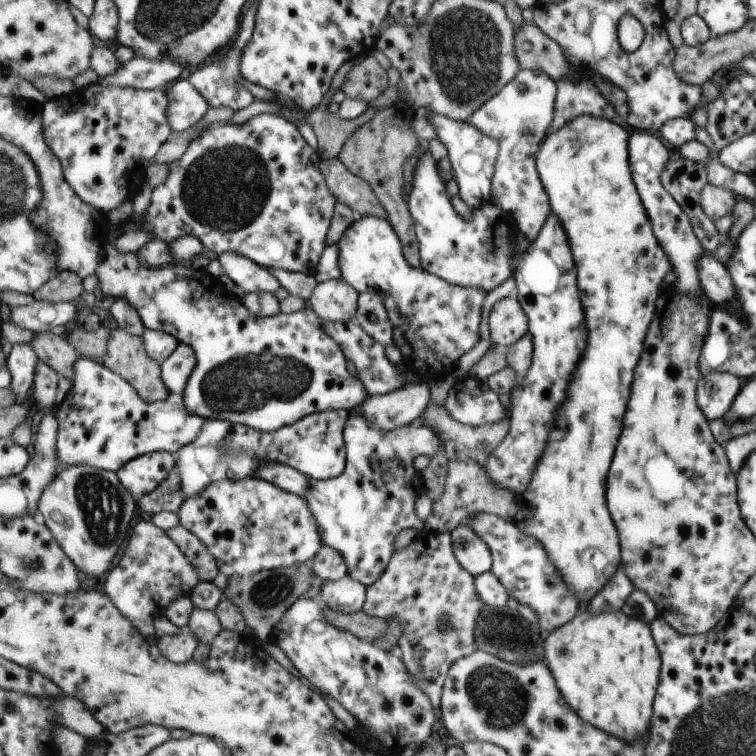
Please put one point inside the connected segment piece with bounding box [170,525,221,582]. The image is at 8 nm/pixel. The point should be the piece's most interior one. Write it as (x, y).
(196, 550)

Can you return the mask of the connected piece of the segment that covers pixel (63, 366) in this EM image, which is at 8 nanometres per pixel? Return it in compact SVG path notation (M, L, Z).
M40 331L31 343L34 350L37 351L41 361L51 365L60 375L69 376L73 381L75 378L75 363L81 358L78 350L69 342L66 337L56 336L54 332Z

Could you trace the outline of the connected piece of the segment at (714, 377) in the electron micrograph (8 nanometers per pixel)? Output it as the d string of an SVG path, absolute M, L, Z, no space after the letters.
M710 372L698 385L698 404L708 420L723 418L742 391L740 378L732 373Z

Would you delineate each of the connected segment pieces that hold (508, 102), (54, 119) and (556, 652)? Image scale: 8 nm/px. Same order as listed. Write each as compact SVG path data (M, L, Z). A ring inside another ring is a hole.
M522 69L503 91L480 106L466 120L485 136L498 142L499 156L491 181L490 202L513 218L514 224L529 240L529 244L539 236L552 214L546 186L539 177L537 159L547 129L554 122L557 97L558 84L546 73Z
M92 85L88 91L79 89L60 100L52 99L45 108L45 132L48 143L63 163L63 170L74 191L96 209L112 213L128 199L133 200L142 182L146 182L150 160L170 141L175 130L169 115L171 96L168 88L136 89L106 85Z
M587 608L568 623L556 628L543 643L545 664L556 676L564 701L583 722L624 741L634 741L649 732L653 701L659 686L661 661L648 623L626 613L595 613Z

